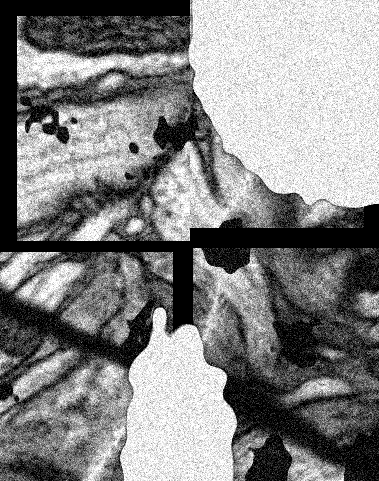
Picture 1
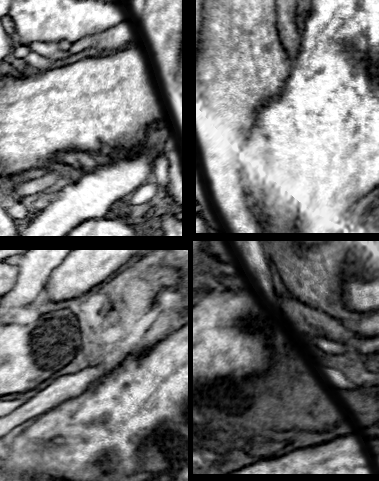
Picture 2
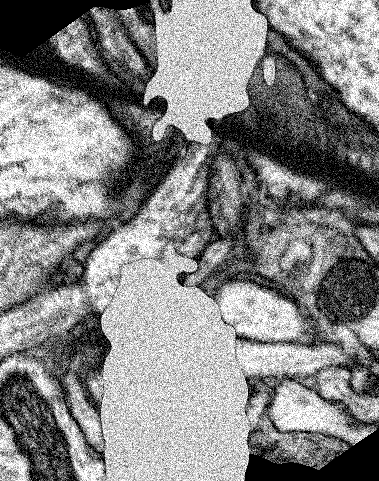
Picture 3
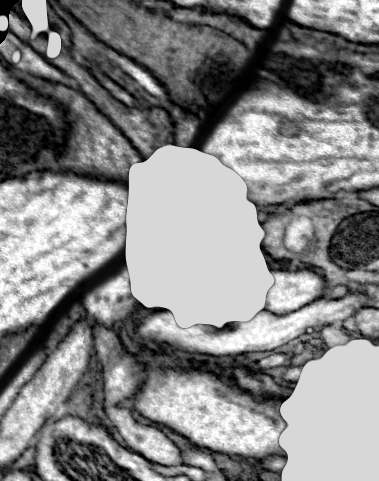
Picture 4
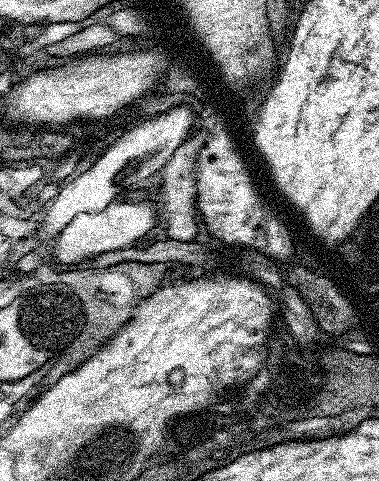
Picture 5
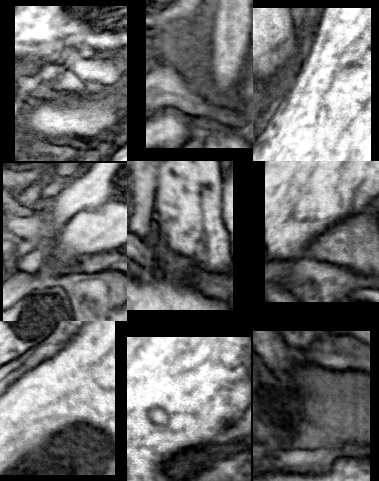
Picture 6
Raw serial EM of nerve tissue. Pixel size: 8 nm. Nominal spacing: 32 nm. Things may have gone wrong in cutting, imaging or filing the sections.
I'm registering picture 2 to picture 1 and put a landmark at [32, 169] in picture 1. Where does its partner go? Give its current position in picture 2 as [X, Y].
[29, 125]

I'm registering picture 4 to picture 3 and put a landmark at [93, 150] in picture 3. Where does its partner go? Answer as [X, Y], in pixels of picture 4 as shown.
[87, 217]

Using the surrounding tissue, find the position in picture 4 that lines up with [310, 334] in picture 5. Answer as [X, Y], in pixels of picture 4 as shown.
[185, 118]

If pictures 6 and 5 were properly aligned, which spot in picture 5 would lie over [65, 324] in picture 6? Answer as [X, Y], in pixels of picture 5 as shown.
[94, 330]

